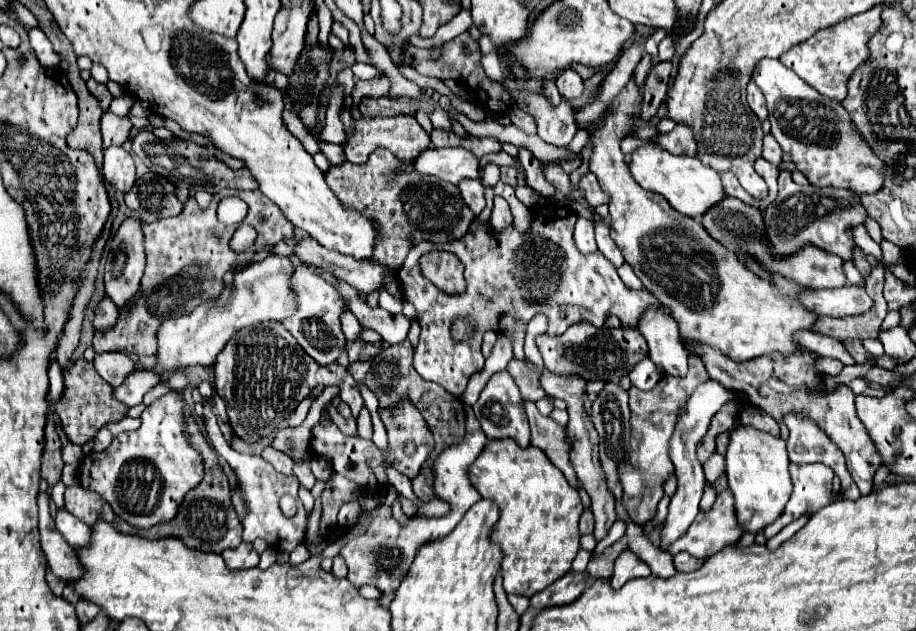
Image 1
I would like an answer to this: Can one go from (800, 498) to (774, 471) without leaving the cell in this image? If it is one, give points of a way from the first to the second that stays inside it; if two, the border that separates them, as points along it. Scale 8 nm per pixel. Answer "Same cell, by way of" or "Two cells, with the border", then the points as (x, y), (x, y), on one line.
Two cells, with the border (762, 531), (767, 525), (773, 524), (777, 517), (781, 516), (785, 505), (789, 502), (793, 490), (789, 473), (790, 463)

